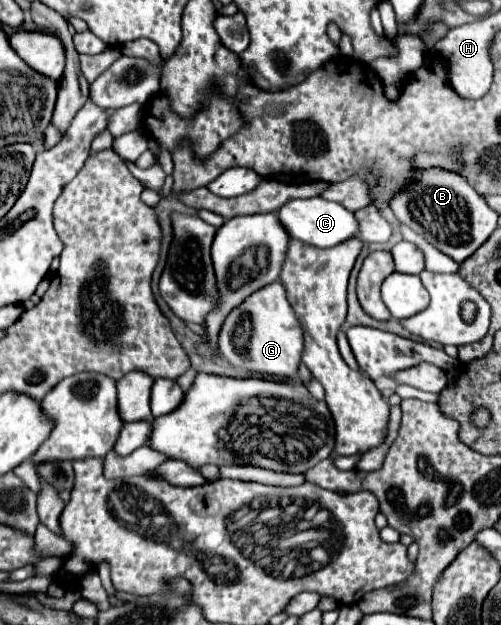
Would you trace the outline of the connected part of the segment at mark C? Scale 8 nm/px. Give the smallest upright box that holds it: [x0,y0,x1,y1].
[277,197,359,247]

